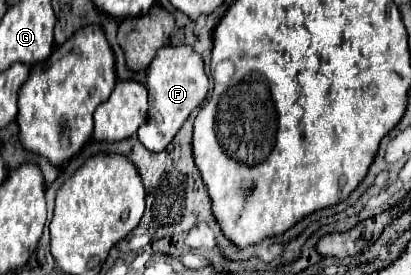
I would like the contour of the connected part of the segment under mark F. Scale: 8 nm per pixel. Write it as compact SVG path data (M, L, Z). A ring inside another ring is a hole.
M168 45L156 51L148 67L146 87L148 87L148 101L150 101L150 117L148 123L144 123L138 129L138 137L146 145L146 149L160 151L180 131L188 115L206 99L208 91L212 89L212 81L204 73L202 57L190 45L180 45L180 47Z

